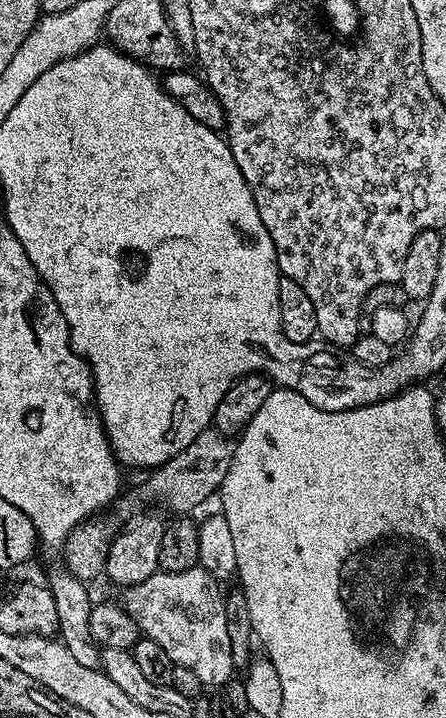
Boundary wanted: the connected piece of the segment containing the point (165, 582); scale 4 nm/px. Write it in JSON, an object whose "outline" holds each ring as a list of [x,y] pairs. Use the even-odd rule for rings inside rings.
{"outline":[[[205,568],[186,571],[158,570],[142,583],[123,591],[123,607],[149,640],[157,641],[173,664],[190,670],[204,684],[220,688],[234,674],[225,599],[219,583]]]}

